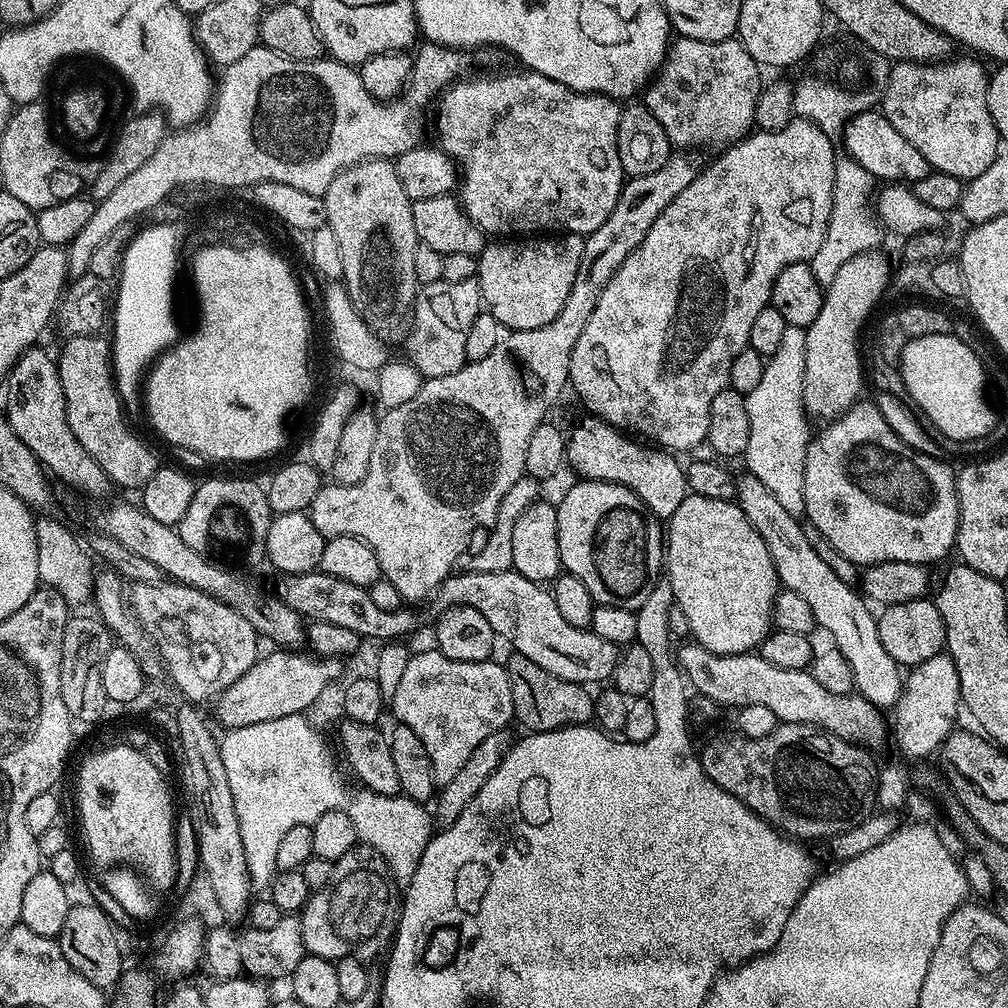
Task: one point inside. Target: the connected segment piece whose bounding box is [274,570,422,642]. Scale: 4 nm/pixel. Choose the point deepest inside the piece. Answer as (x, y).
(316, 595)

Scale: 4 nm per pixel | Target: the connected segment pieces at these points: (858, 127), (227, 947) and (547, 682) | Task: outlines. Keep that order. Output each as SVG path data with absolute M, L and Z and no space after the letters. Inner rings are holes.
M869 110L853 116L844 125L843 140L843 151L862 166L866 166L868 173L876 177L877 181L915 182L926 178L930 171L926 158L922 156L922 150L918 150L913 143L906 142L906 138L902 138L902 134L898 134L898 130L890 126L883 111Z
M292 914L281 915L278 926L271 930L245 927L245 932L231 932L228 928L216 928L204 938L203 971L212 975L213 981L233 980L235 976L259 978L265 982L291 977L292 971L306 955L302 942L302 926Z
M510 656L506 667L510 678L512 715L525 724L528 732L553 732L555 728L569 728L572 724L588 724L593 719L594 696L585 685L563 681L524 656Z

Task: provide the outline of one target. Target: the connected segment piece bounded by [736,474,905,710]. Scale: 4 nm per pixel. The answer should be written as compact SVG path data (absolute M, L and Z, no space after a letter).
M744 474L737 479L736 490L740 509L746 514L750 526L758 530L762 542L766 542L766 550L770 550L777 581L784 588L794 590L794 594L801 595L810 610L814 610L817 625L832 635L831 643L846 658L853 672L855 691L881 710L895 709L904 690L905 677L901 665L886 654L886 646L882 646L878 638L877 617L874 612L872 616L869 601L853 585L842 582L842 578L822 562L821 556L806 539L804 524L778 503L778 498L770 494L770 489L763 482Z

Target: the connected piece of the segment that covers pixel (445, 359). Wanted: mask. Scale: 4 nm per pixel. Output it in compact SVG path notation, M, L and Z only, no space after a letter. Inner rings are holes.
M442 279L423 285L417 291L410 317L410 331L406 336L406 356L421 376L433 380L454 374L464 367L468 360L466 338L470 335L470 326L474 326L474 318L481 311L482 297L480 281L477 279L466 282L446 282Z

